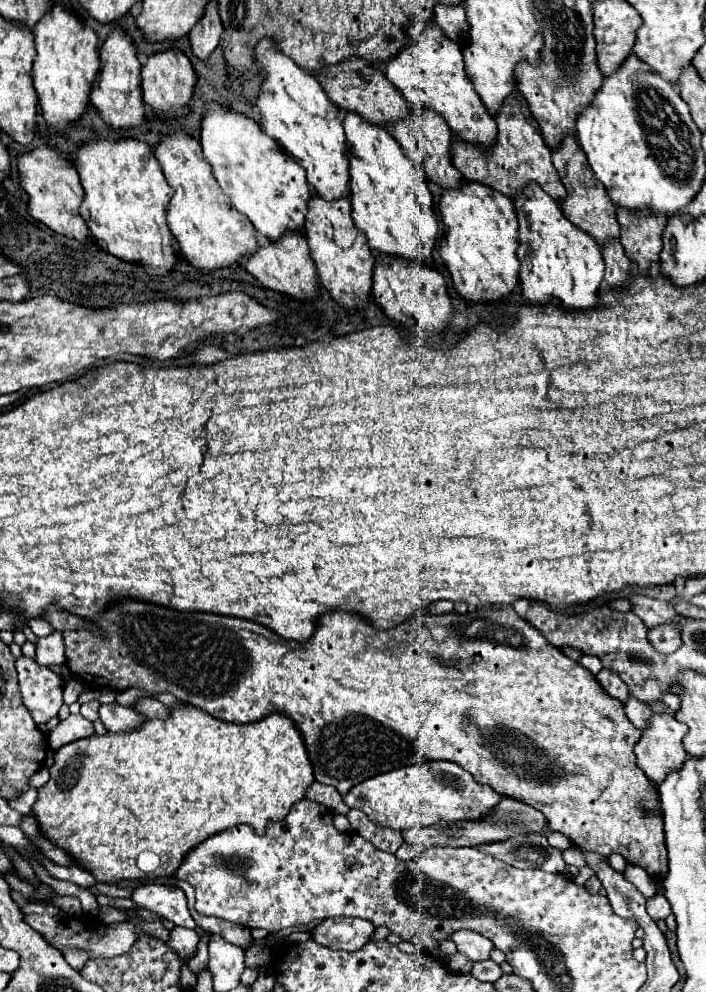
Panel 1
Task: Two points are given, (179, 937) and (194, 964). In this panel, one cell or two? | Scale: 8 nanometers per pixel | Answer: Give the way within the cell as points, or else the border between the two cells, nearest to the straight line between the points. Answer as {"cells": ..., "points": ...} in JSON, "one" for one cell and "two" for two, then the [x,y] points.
{"cells":"two","points":[[188,964],[189,960],[196,954],[197,946],[201,941],[201,935],[196,931],[196,929]]}

